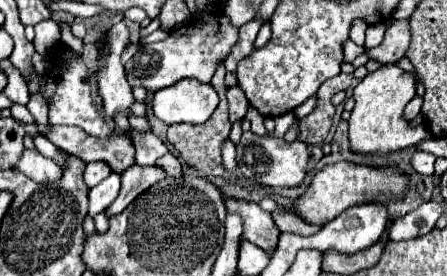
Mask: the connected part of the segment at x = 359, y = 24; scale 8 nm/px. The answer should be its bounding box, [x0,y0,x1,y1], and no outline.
[349,21,367,47]

